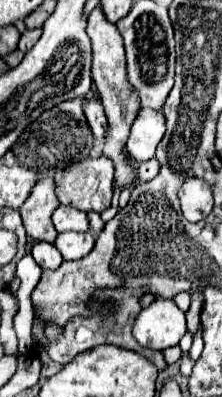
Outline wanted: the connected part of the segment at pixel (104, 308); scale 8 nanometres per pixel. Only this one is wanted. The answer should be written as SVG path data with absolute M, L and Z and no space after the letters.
M116 287L116 289L96 289L94 293L94 299L90 303L90 311L92 315L90 317L76 317L76 319L70 319L64 329L62 329L62 335L58 335L54 341L50 341L50 347L48 347L48 355L54 363L58 365L66 365L68 361L72 361L78 353L82 351L88 351L96 345L104 345L104 343L110 343L110 345L118 345L118 347L124 347L124 349L130 349L130 351L136 351L140 355L144 355L146 359L150 359L160 371L166 369L166 363L164 363L164 357L160 351L154 351L154 349L144 349L142 345L138 345L138 341L134 339L132 335L132 325L134 325L134 319L136 315L140 313L142 305L140 305L140 299L144 297L144 291L132 291L132 287Z

